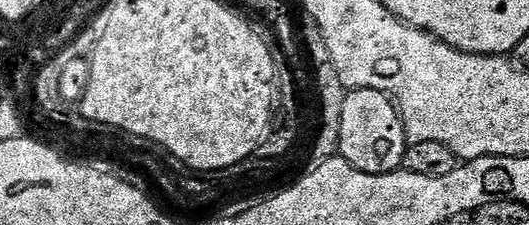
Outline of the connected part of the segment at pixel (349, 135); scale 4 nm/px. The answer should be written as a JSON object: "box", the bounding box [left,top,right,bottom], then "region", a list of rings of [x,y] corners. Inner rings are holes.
{"box":[338,89,408,175],"region":[[[352,89],[342,101],[342,125],[338,128],[339,158],[354,169],[371,175],[389,175],[404,166],[408,135],[390,96],[378,89]]]}

